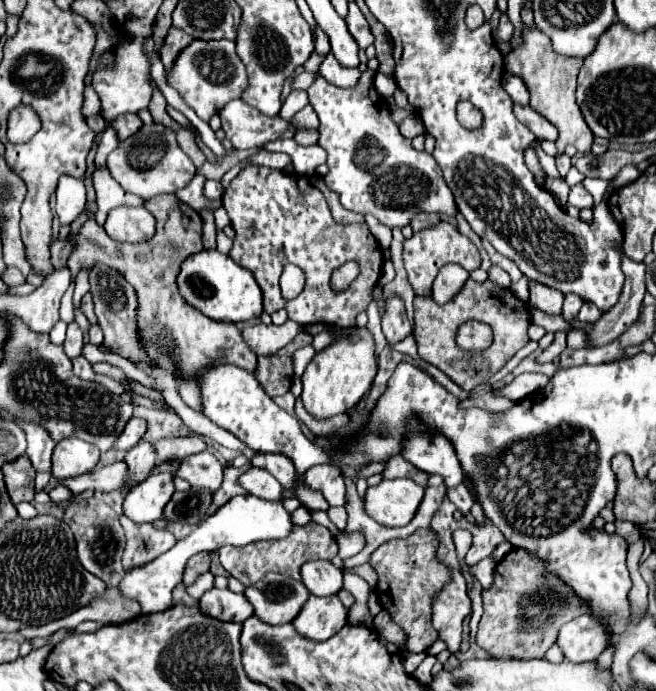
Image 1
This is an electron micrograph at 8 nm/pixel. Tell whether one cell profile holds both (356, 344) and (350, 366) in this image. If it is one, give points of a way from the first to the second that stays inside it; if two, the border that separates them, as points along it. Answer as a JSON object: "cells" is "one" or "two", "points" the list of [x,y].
{"cells":"one","points":[[359,356]]}

